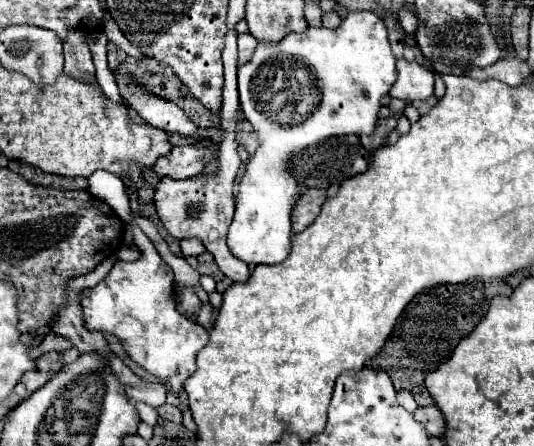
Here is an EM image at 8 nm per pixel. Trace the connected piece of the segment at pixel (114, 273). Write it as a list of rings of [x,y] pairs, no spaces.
[[[132,225],[132,229],[134,229],[136,245],[138,247],[146,247],[146,251],[142,253],[140,259],[136,259],[132,263],[116,261],[116,265],[110,269],[110,273],[96,287],[84,289],[84,293],[80,295],[82,313],[84,313],[84,327],[88,331],[100,331],[100,333],[114,335],[122,343],[124,353],[138,367],[146,369],[148,373],[162,379],[164,382],[168,380],[168,383],[171,383],[172,392],[178,395],[182,385],[184,385],[184,381],[194,373],[196,355],[208,343],[208,331],[202,325],[186,319],[184,315],[180,315],[176,311],[175,291],[174,287],[172,287],[174,286],[172,267],[162,261],[162,257],[154,249],[152,241],[142,233],[142,229],[138,229],[136,225]]]

